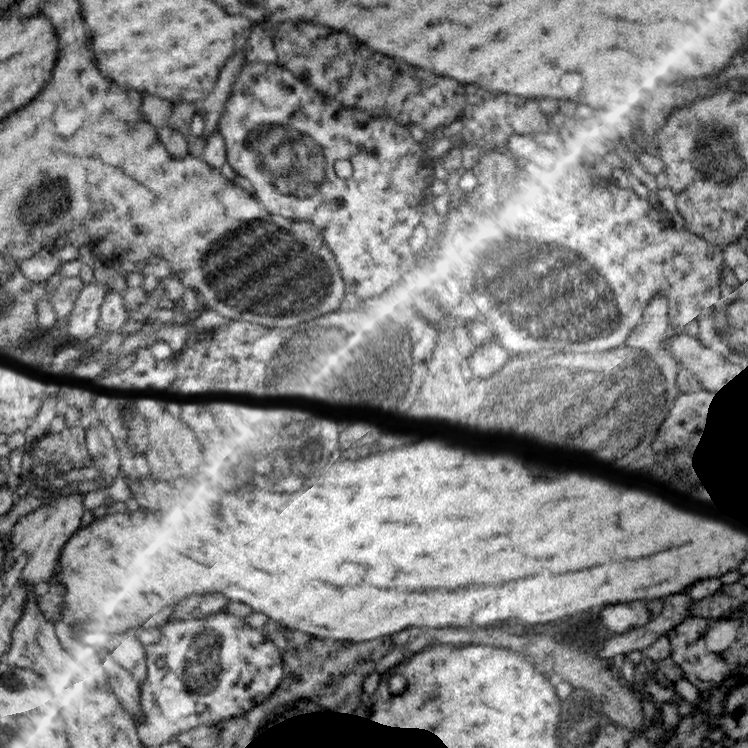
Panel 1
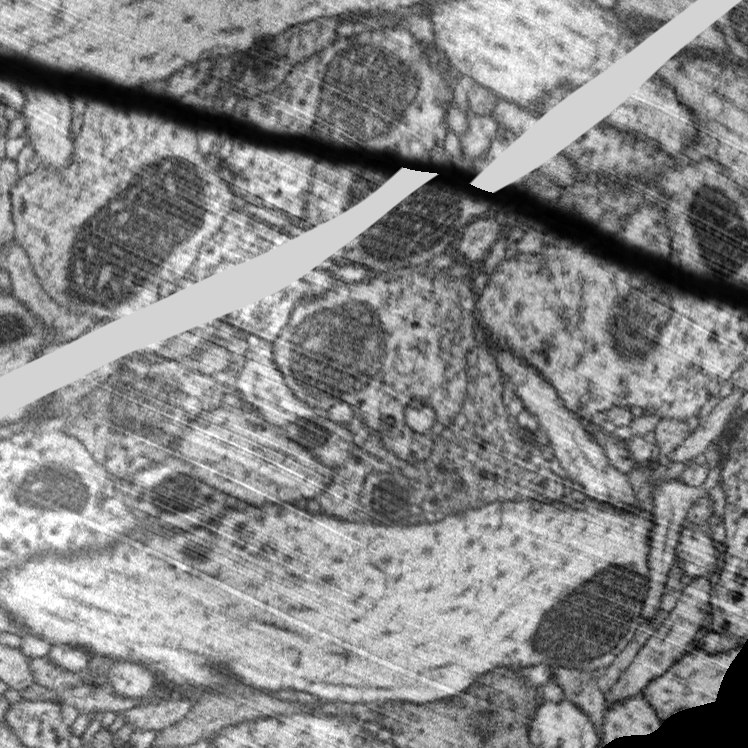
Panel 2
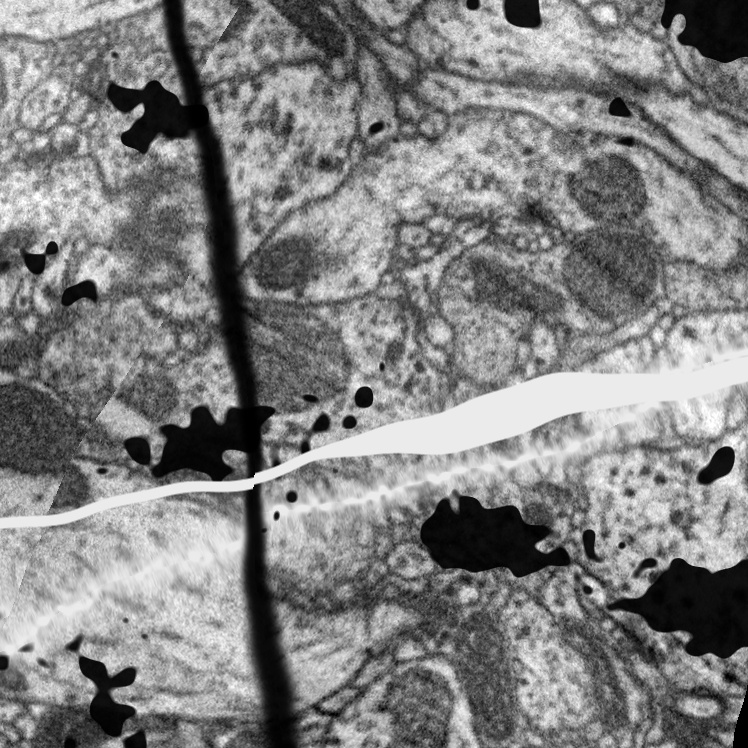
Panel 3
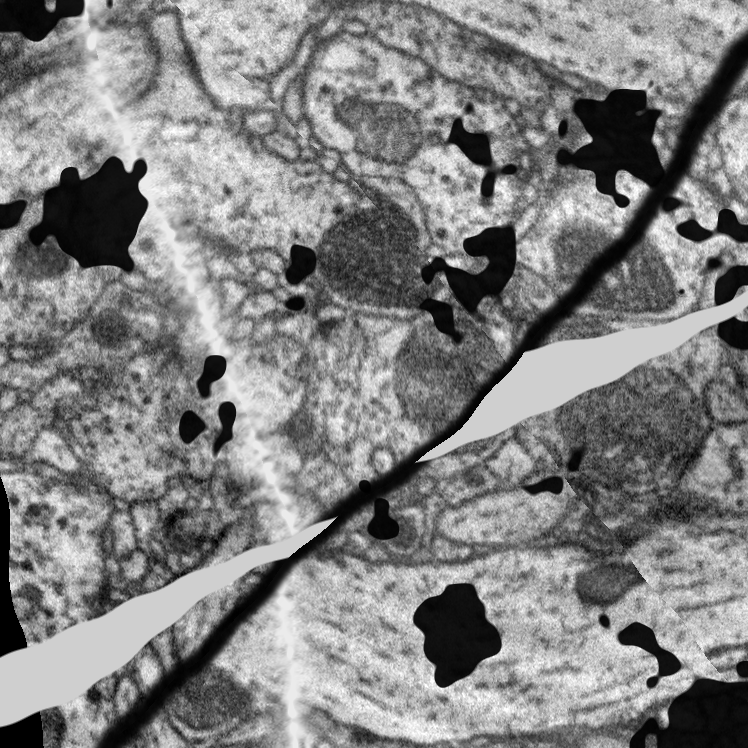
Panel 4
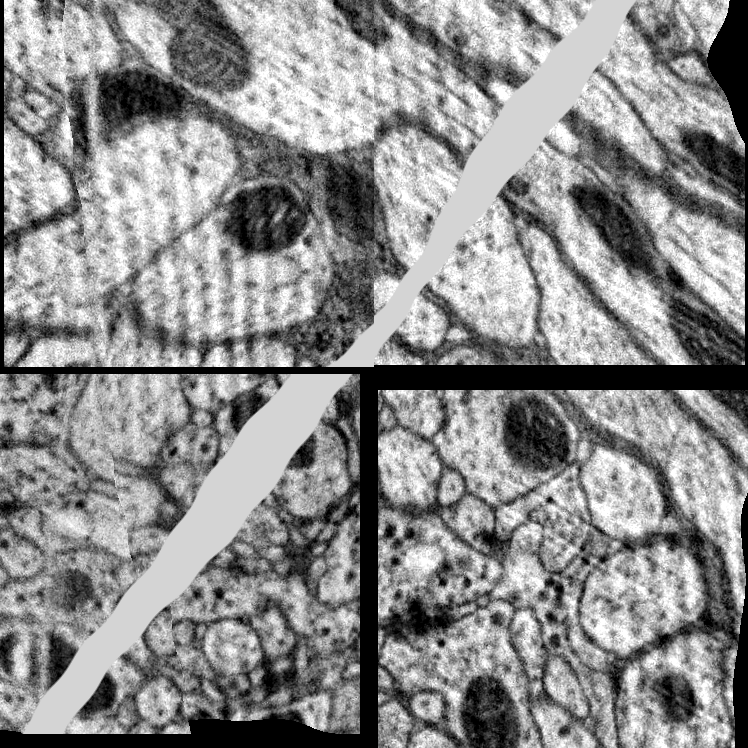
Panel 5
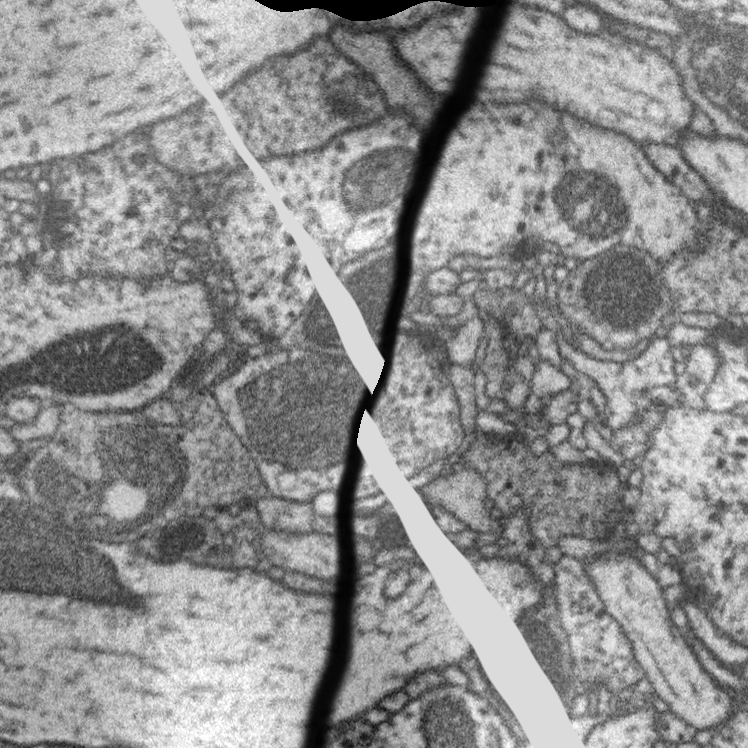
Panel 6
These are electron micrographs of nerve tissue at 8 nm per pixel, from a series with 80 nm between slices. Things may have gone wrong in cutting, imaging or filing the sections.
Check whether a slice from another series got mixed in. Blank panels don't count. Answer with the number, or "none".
5

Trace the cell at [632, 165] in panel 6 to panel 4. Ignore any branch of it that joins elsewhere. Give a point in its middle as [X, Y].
[178, 164]

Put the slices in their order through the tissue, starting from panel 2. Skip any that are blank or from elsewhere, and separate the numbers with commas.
2, 4, 1, 6, 3

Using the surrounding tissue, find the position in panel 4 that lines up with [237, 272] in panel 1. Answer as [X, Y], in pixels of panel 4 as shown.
[356, 262]

